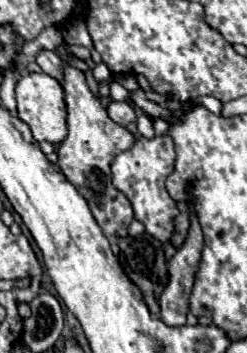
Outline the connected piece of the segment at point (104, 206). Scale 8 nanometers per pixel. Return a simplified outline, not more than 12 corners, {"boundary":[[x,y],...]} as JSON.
{"boundary":[[65,62],[69,134],[57,166],[107,238],[127,238],[133,208],[111,162],[135,136],[107,116]]}

